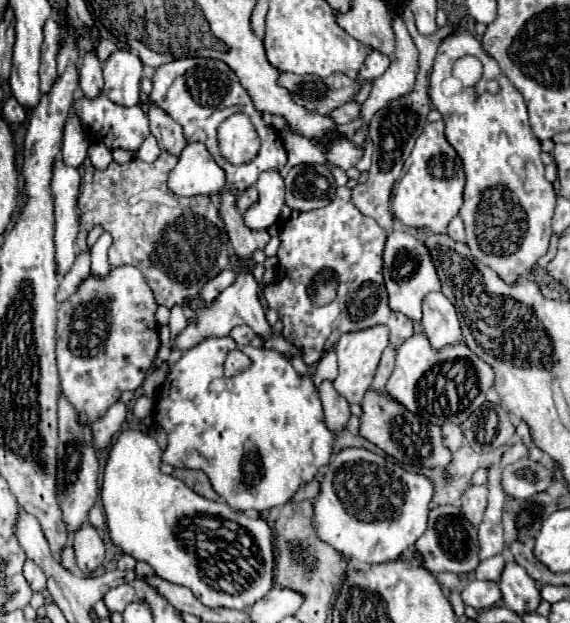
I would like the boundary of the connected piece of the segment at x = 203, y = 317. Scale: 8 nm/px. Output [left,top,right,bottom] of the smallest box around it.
[174,269,304,359]

